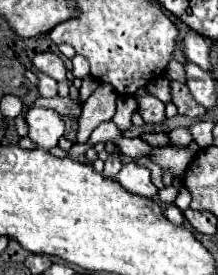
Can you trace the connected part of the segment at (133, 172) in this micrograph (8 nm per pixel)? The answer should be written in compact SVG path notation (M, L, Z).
M126 163L120 173L116 175L116 181L122 183L122 187L126 187L130 193L136 195L144 195L144 197L156 197L158 189L150 179L150 169L132 163Z

